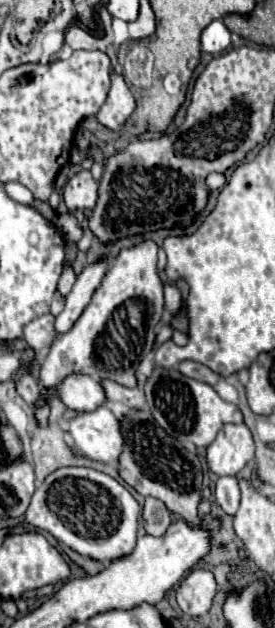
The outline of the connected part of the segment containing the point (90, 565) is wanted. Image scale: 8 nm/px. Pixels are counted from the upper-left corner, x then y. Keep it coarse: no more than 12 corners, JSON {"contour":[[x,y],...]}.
{"contour":[[65,548],[71,562],[81,566],[87,574],[99,574],[103,570],[101,562],[85,558]]}

